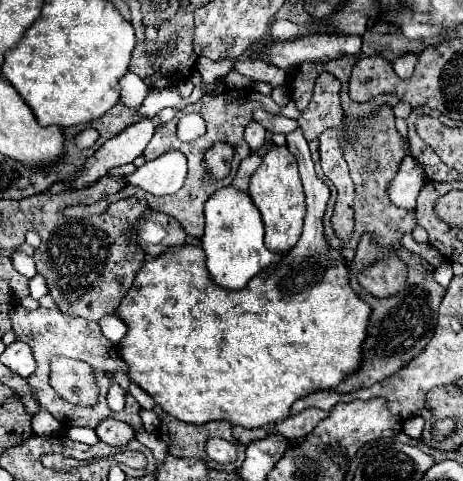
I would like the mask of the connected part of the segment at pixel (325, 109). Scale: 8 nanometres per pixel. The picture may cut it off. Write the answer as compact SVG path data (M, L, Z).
M319 74L313 90L313 100L297 118L299 128L305 134L305 140L309 142L313 160L319 160L317 152L319 134L325 128L337 128L343 122L339 92L341 92L341 82L333 74Z

